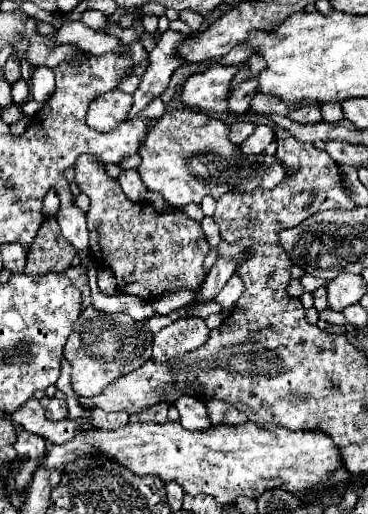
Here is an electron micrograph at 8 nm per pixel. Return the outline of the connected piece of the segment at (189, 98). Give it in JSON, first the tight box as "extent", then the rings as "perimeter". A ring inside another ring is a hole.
{"extent":[179,65,239,113],"perimeter":[[[213,65],[201,75],[191,75],[179,95],[179,101],[187,109],[201,113],[223,113],[227,107],[229,81],[239,71],[239,67]]]}

